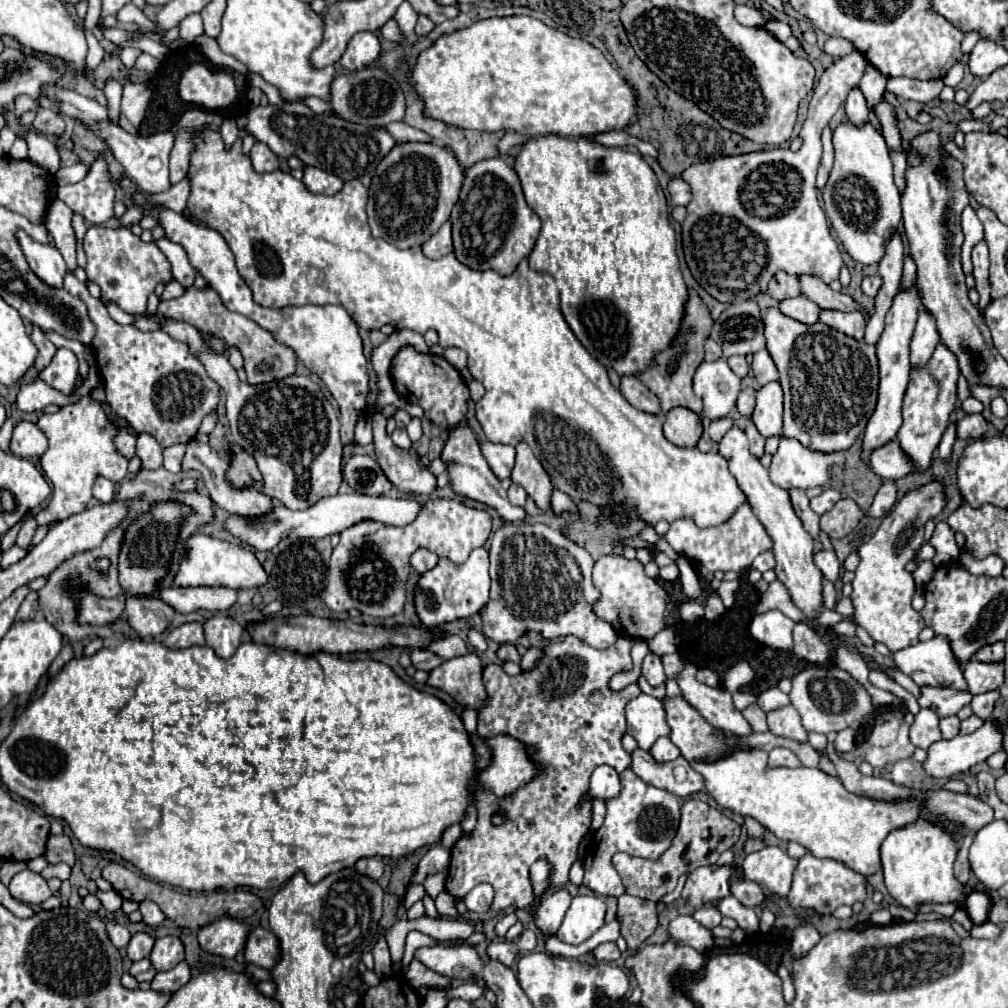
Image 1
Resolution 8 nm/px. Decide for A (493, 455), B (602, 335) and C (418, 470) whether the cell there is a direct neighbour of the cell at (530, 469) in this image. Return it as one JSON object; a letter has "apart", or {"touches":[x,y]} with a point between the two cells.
{"A":{"touches":[514,461]},"B":"apart","C":"apart"}

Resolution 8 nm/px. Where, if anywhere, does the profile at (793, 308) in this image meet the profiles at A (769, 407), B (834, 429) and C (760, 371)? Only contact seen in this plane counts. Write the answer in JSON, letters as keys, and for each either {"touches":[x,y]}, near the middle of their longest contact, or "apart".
{"A":"apart","B":{"touches":[796,319]},"C":"apart"}

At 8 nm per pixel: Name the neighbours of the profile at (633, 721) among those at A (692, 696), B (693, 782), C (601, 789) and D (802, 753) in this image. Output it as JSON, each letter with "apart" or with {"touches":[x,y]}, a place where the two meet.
{"A":"apart","B":{"touches":[643,749]},"C":"apart","D":{"touches":[666,718]}}

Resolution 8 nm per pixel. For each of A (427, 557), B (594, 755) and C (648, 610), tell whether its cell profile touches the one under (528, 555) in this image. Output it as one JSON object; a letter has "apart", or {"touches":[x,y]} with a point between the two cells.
{"A":"apart","B":{"touches":[584,642]},"C":{"touches":[596,601]}}

